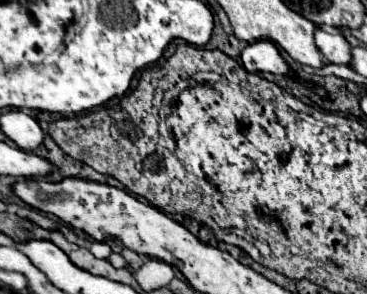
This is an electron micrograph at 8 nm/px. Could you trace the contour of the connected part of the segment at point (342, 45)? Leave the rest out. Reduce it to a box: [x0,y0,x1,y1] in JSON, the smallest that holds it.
[314,29,350,63]

